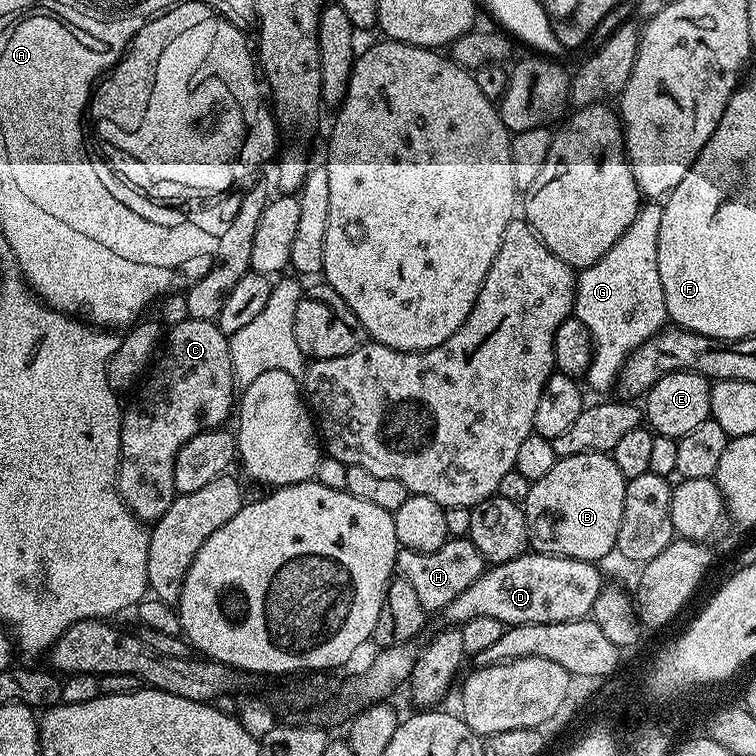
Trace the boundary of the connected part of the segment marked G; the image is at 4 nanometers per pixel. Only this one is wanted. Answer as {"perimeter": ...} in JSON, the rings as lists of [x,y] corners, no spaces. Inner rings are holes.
{"perimeter":[[[648,202],[640,209],[640,213],[634,218],[634,222],[630,222],[630,226],[622,234],[622,238],[618,238],[618,242],[614,242],[614,246],[610,246],[610,250],[606,250],[606,254],[602,258],[598,258],[590,267],[583,269],[576,277],[576,307],[574,315],[585,324],[590,330],[592,335],[592,361],[586,373],[586,381],[588,380],[587,387],[593,388],[596,392],[604,392],[613,387],[616,383],[616,374],[620,371],[620,367],[626,362],[626,358],[638,346],[649,343],[655,337],[656,333],[661,328],[665,327],[668,320],[668,311],[666,310],[666,298],[662,294],[662,278],[658,278],[658,226],[662,222],[662,210],[664,209],[663,203]]]}

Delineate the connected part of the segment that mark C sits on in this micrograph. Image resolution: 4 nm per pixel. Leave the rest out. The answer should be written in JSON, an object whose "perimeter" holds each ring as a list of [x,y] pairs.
{"perimeter":[[[182,318],[172,329],[167,329],[162,354],[163,350],[164,357],[160,356],[154,364],[157,372],[139,385],[140,397],[126,404],[120,417],[120,465],[116,471],[116,488],[125,506],[136,515],[137,520],[145,522],[160,520],[178,495],[174,486],[174,458],[178,458],[178,450],[182,450],[182,446],[190,442],[194,434],[203,432],[205,428],[221,427],[231,412],[233,415],[234,401],[238,396],[228,337],[220,329],[219,323]]]}

